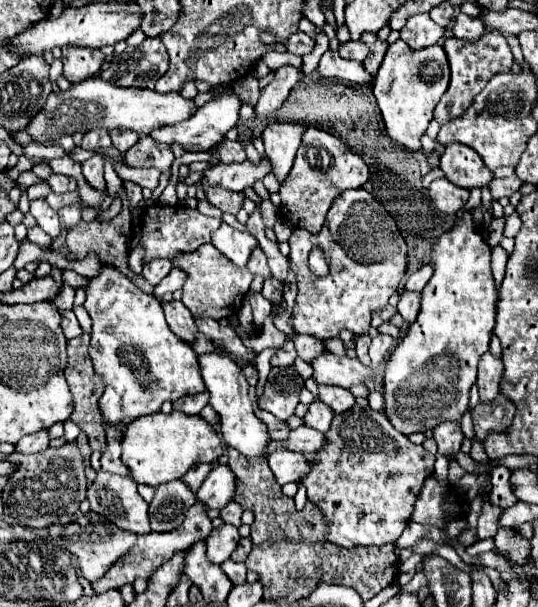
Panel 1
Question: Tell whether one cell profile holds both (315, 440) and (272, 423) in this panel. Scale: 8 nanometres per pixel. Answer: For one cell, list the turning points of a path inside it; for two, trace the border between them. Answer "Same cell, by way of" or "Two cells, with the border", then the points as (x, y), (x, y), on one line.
Two cells, with the border (270, 439), (287, 439), (289, 438), (291, 430)

